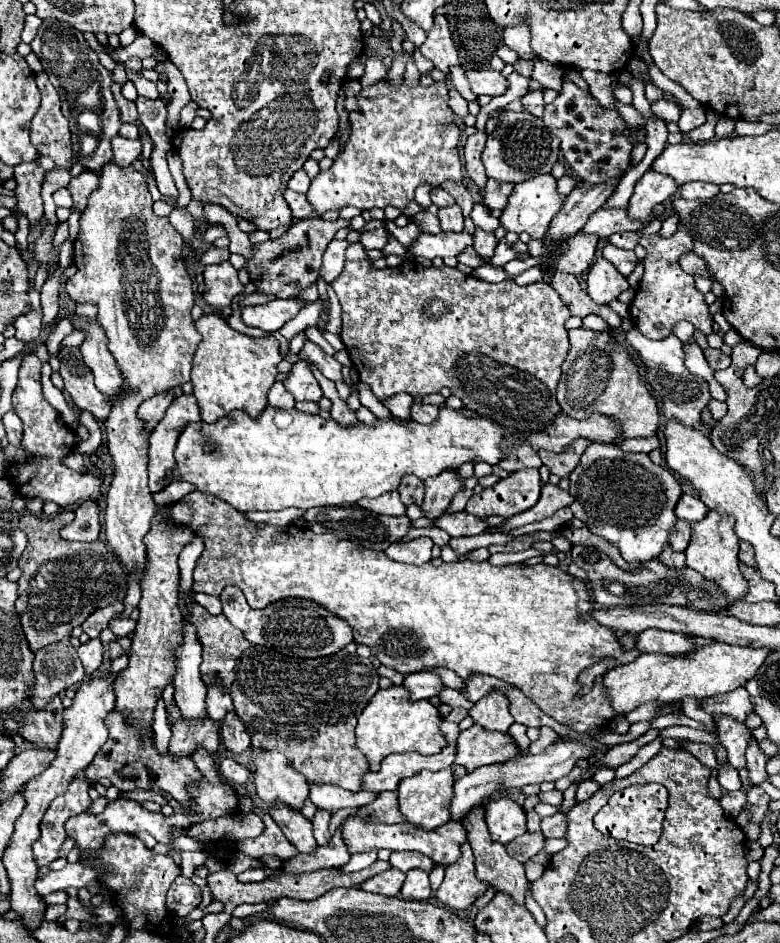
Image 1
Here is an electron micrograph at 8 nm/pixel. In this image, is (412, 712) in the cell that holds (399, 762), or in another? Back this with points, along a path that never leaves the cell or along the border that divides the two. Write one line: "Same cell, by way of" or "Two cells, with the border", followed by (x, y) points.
Two cells, with the border (369, 771), (378, 772), (382, 760), (390, 754), (414, 751), (424, 756), (429, 756), (438, 754), (445, 746)

